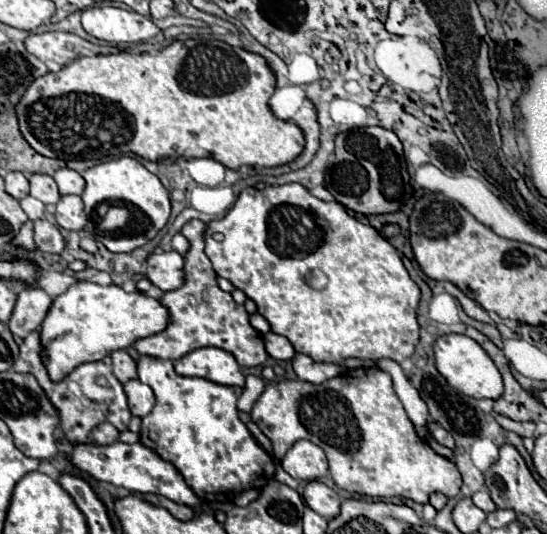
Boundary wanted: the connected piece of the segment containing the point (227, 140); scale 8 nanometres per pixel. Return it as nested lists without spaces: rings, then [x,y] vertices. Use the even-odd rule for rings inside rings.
[[[187,39],[187,41],[173,41],[167,49],[161,49],[157,55],[131,55],[131,53],[117,53],[117,55],[93,55],[93,57],[83,57],[75,63],[69,63],[63,67],[59,73],[47,73],[39,79],[35,79],[25,95],[21,97],[17,105],[17,117],[19,117],[19,127],[29,145],[45,155],[45,157],[55,157],[55,159],[93,159],[93,161],[107,161],[107,157],[117,157],[117,153],[135,153],[143,159],[149,161],[161,161],[161,159],[193,159],[193,157],[211,157],[219,163],[223,163],[229,169],[237,169],[241,165],[259,165],[259,167],[277,167],[295,161],[303,149],[305,149],[305,133],[299,125],[283,119],[275,119],[271,115],[269,107],[269,97],[275,91],[275,73],[269,67],[267,59],[245,51],[243,47],[233,47],[225,41],[209,39],[209,41],[199,41],[199,39]]]

